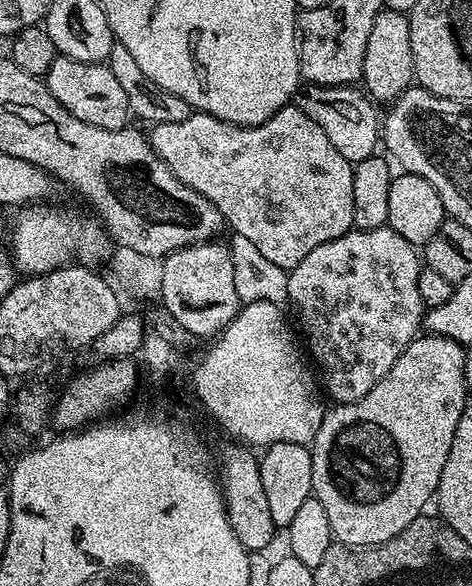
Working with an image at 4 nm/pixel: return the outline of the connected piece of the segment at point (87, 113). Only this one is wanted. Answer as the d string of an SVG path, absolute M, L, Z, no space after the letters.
M60 54L46 72L44 83L52 98L56 98L56 102L60 102L60 106L64 106L68 114L80 118L80 122L88 122L92 126L104 126L104 130L116 130L127 127L129 120L126 119L131 119L128 97L105 63L76 62Z

